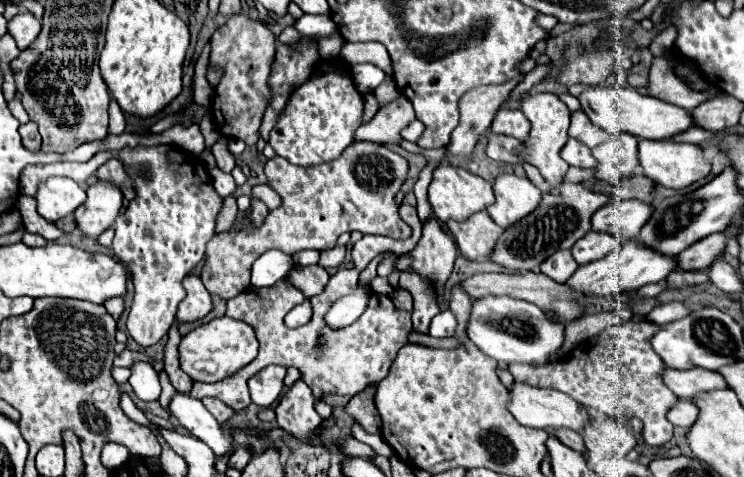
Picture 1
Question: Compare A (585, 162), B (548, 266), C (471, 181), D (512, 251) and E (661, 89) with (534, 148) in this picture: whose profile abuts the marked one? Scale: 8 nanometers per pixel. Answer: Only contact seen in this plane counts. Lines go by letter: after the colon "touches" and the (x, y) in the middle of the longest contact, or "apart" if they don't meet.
A: touches (561, 157)
B: apart
C: apart
D: touches (554, 186)
E: apart

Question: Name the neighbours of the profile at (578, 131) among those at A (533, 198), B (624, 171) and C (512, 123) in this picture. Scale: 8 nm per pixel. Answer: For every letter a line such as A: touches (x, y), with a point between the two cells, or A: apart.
A: apart
B: touches (601, 143)
C: apart

